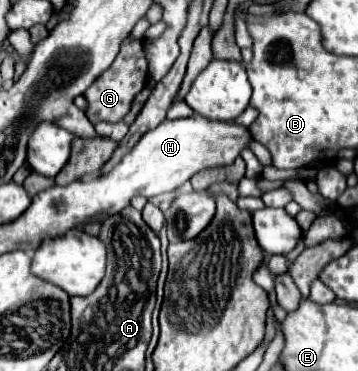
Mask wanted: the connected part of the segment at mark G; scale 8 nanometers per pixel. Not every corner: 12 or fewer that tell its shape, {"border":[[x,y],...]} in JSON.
{"border":[[142,42],[120,54],[86,90],[86,116],[122,120],[148,80]]}

